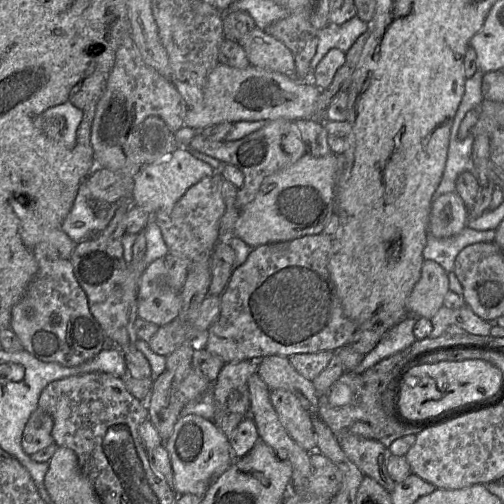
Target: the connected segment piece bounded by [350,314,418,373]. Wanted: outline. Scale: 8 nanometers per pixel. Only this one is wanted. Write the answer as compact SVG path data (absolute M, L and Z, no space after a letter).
M407 315L398 325L387 331L377 346L366 354L359 365L350 373L362 373L396 353L410 347L416 338L413 329L418 317Z

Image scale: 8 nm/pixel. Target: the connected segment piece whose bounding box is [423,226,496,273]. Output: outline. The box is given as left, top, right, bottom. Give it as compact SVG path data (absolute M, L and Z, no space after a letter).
M467 226L460 233L445 239L438 239L428 233L423 257L437 262L450 273L453 272L455 259L463 248L480 242L495 242L495 238L495 230L477 231Z

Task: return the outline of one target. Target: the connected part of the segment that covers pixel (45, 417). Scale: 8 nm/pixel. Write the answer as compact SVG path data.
M41 408L32 412L21 439L21 446L27 455L32 455L54 442L52 437L52 416Z

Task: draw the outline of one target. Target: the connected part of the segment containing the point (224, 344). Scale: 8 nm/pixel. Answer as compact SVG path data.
M315 234L255 247L246 261L234 269L221 294L220 312L206 332L204 349L228 364L258 361L272 355L288 358L295 354L334 352L348 345L358 327L344 314L329 273L332 244L333 241L326 235Z

